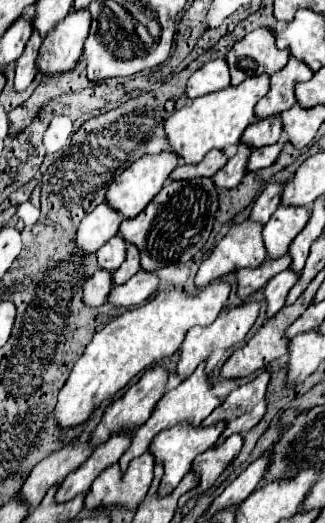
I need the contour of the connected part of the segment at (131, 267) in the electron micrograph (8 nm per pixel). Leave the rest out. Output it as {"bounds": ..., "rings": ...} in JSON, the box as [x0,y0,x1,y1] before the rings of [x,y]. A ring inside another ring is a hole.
{"bounds":[112,244,140,284],"rings":[[[130,244],[126,262],[118,270],[114,270],[114,274],[112,274],[114,276],[114,284],[122,284],[122,282],[130,280],[136,272],[140,272],[140,250],[138,250],[138,246]]]}

